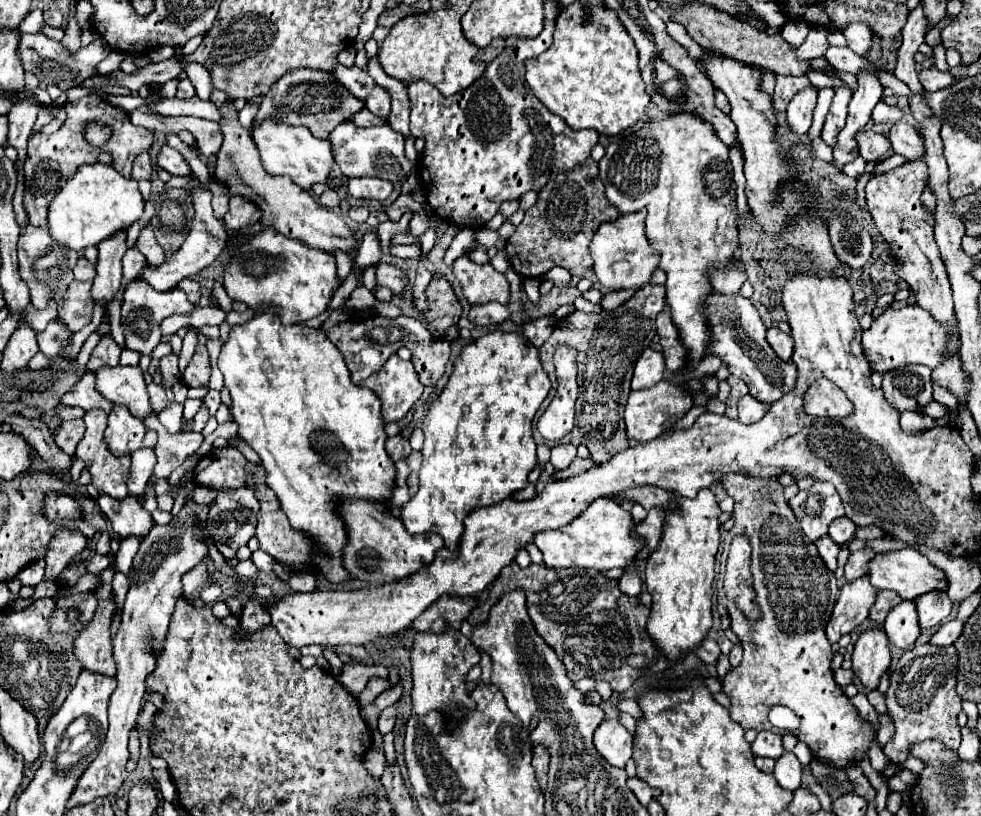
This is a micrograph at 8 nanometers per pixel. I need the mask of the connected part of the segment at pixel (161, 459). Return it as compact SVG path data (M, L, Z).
M150 416L144 420L144 426L148 430L156 430L158 432L158 442L156 442L156 468L151 476L148 484L154 485L156 480L170 476L188 456L196 454L196 450L202 444L202 434L196 432L176 432L176 434L168 434L166 428L160 424L160 420L156 416Z

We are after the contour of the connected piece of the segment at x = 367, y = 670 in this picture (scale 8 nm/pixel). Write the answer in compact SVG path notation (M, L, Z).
M346 664L344 670L340 672L338 680L344 684L344 688L348 688L354 696L358 696L364 688L366 688L366 682L372 678L372 676L382 676L386 678L388 676L388 670L386 668L370 668L370 666L360 666L360 664Z

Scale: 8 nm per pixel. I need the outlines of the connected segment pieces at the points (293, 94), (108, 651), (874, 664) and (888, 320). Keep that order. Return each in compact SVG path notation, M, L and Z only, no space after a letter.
M298 68L286 72L264 96L260 110L256 114L256 120L262 122L268 116L278 118L284 124L292 126L308 126L316 138L328 138L330 130L338 126L342 120L350 118L352 114L360 112L366 104L358 98L354 98L336 78L334 72L324 70L312 70L312 68Z
M112 596L108 600L100 600L90 626L84 628L76 638L76 658L82 662L84 670L106 676L116 674L110 638L110 626L116 612L118 606Z
M884 630L862 632L852 652L852 672L870 692L876 690L880 678L890 666L890 648Z
M908 304L900 310L888 308L878 320L874 320L872 328L866 330L862 336L862 346L870 362L880 372L888 372L892 368L908 366L908 364L924 364L924 366L936 368L944 362L948 334L946 330L942 330L940 322L934 322L934 318L926 310L920 310L918 304L914 306Z

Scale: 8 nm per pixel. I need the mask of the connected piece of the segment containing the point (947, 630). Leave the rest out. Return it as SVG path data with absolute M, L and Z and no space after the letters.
M950 620L950 622L944 622L938 632L932 636L930 644L934 646L950 646L952 642L958 640L958 636L962 634L962 626L964 626L964 620Z

